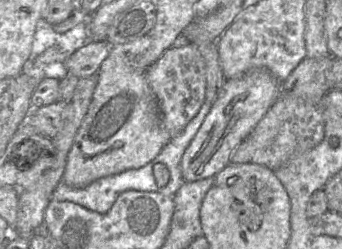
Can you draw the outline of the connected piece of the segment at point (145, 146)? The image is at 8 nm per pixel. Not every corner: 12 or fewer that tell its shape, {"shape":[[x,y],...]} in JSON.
{"shape":[[148,34],[110,45],[62,181],[139,169],[169,142]]}

